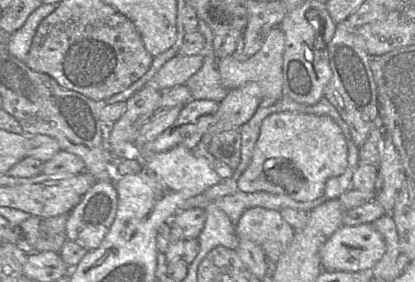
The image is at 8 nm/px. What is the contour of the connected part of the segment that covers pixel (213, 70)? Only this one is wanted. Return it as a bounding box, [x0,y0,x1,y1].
[185,20,228,101]

